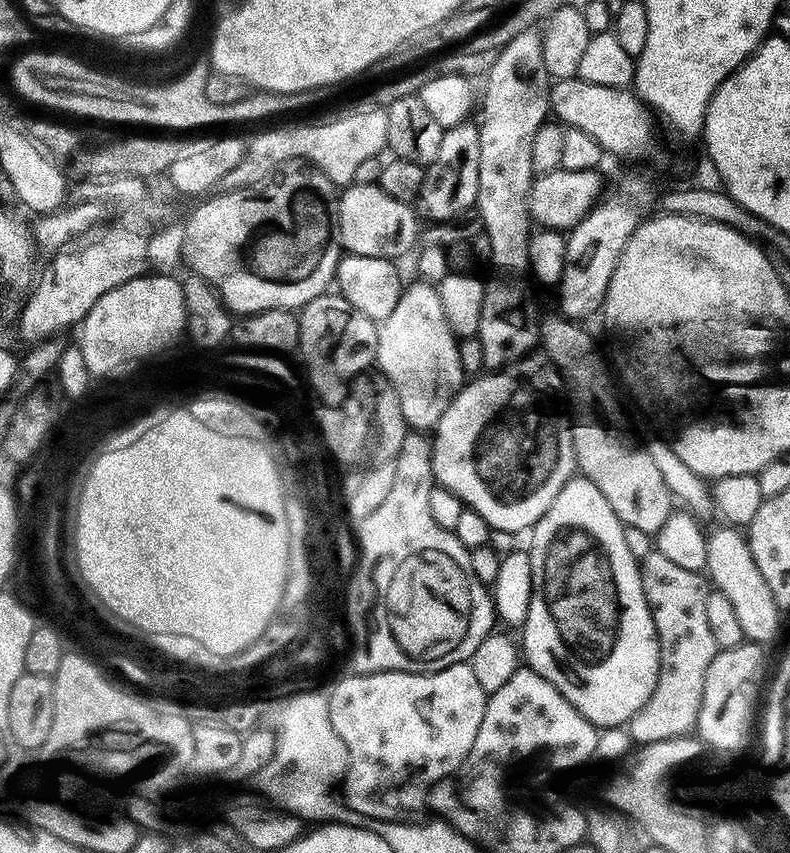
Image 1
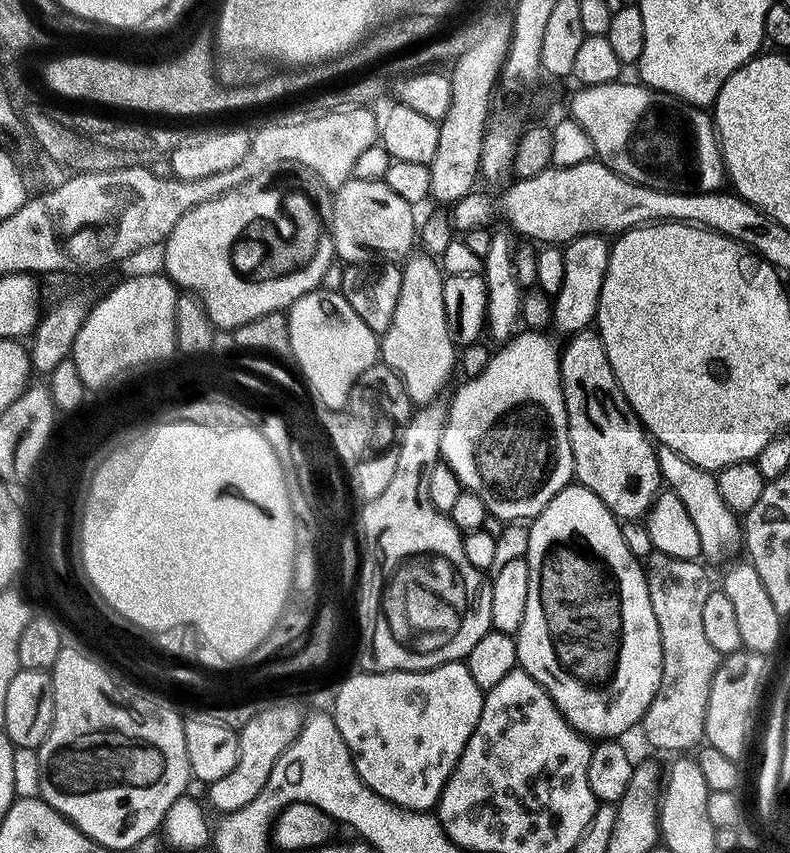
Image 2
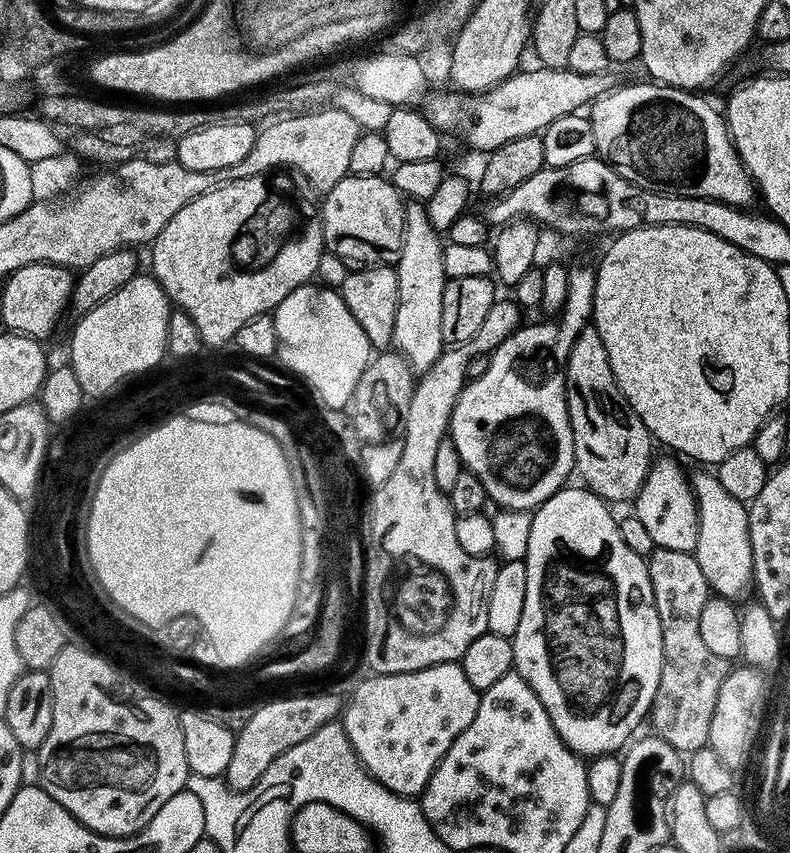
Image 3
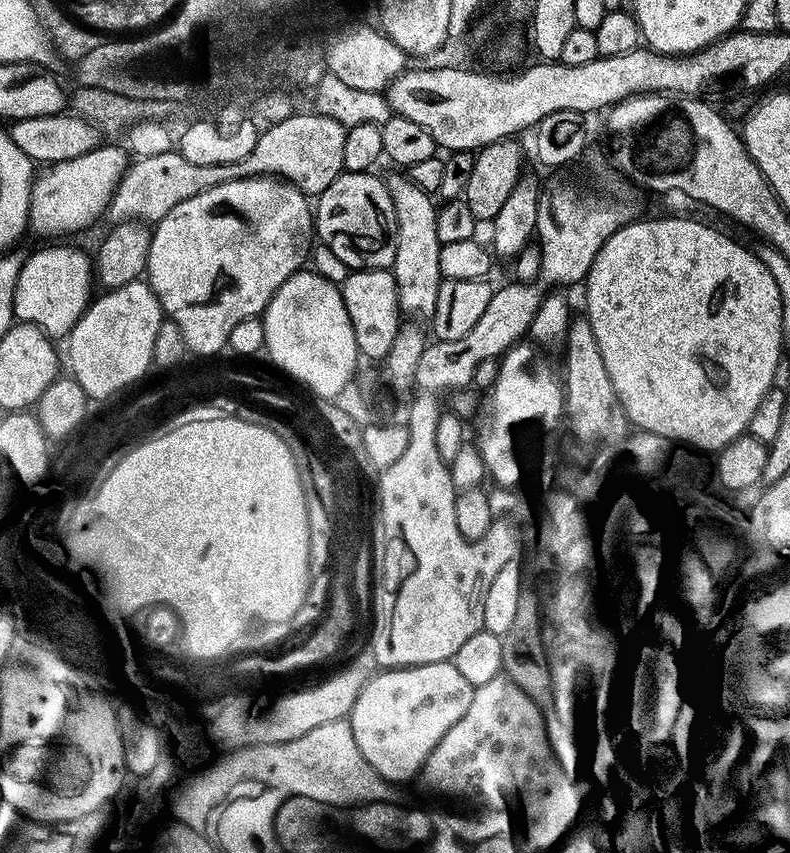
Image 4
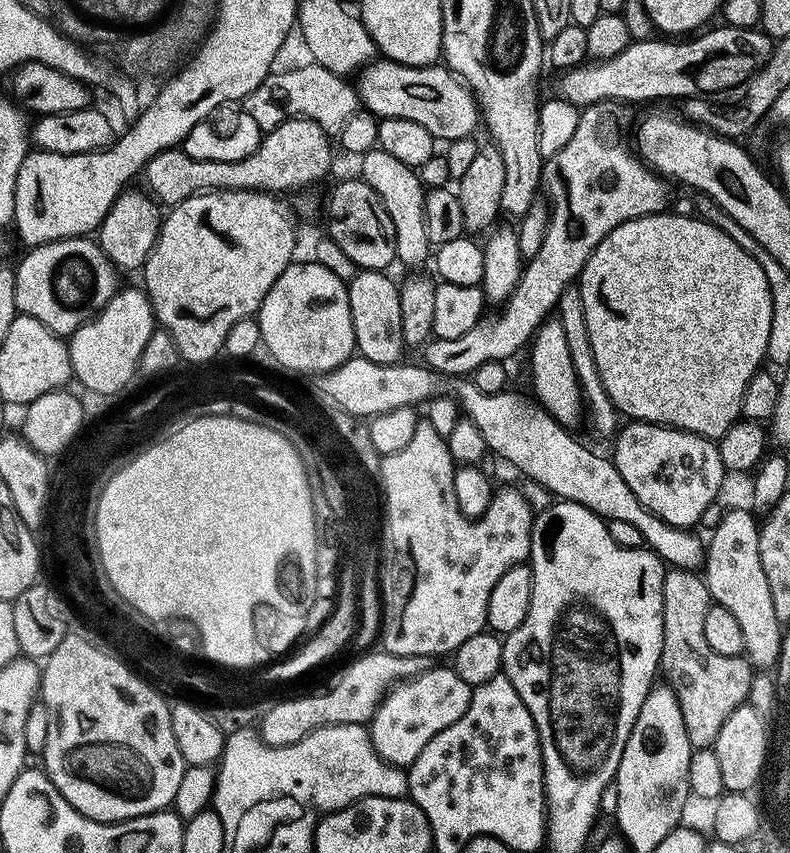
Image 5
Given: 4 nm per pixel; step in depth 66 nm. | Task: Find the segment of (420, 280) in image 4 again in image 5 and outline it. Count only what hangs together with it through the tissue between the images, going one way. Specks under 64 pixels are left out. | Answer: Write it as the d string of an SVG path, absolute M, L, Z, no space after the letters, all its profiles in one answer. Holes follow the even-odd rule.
M373 148L364 154L362 162L361 179L379 194L387 213L390 214L391 222L394 223L397 261L401 265L403 263L408 266L420 265L427 256L429 259L432 245L427 237L424 214L426 189L419 178L419 173L379 148Z

